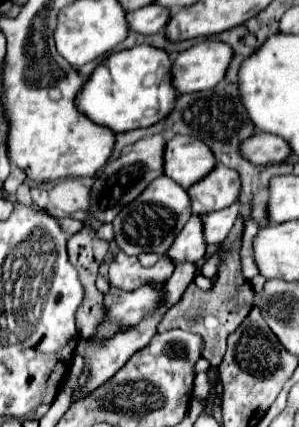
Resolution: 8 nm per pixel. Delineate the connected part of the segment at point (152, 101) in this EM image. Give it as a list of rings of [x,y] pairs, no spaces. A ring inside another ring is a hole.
[[[138,45],[132,49],[124,49],[124,51],[108,55],[106,63],[100,63],[94,69],[90,79],[86,81],[86,85],[78,93],[76,105],[94,123],[106,125],[116,133],[124,133],[124,131],[138,129],[138,127],[150,127],[150,125],[166,119],[172,113],[172,105],[176,103],[176,99],[178,99],[178,95],[176,95],[176,91],[172,91],[172,59],[170,59],[170,53],[164,49],[150,47],[150,45]]]

